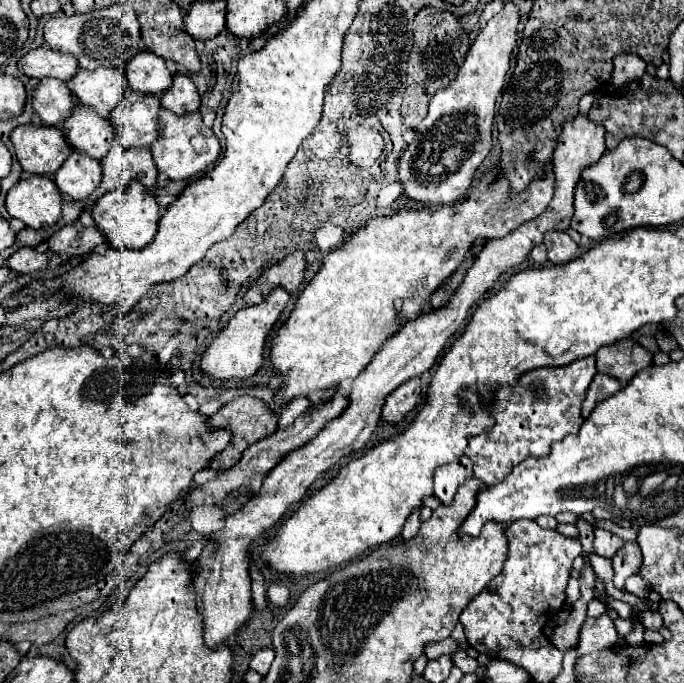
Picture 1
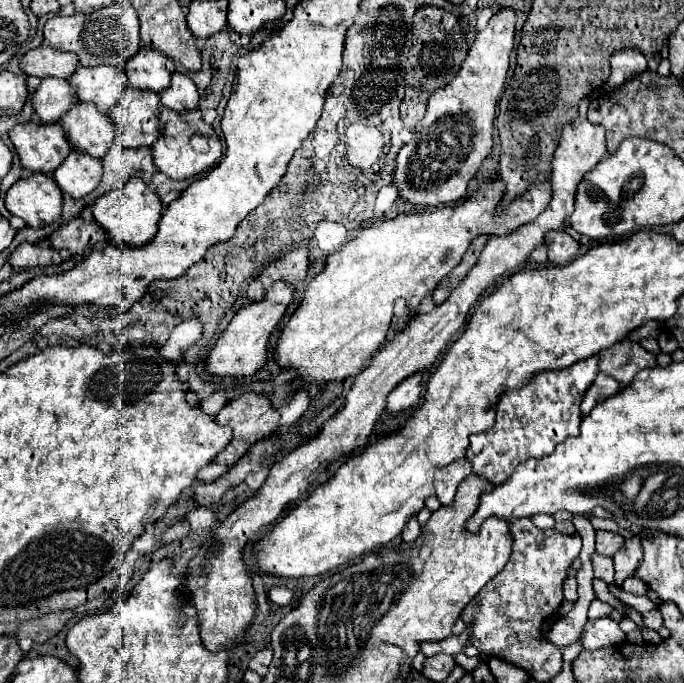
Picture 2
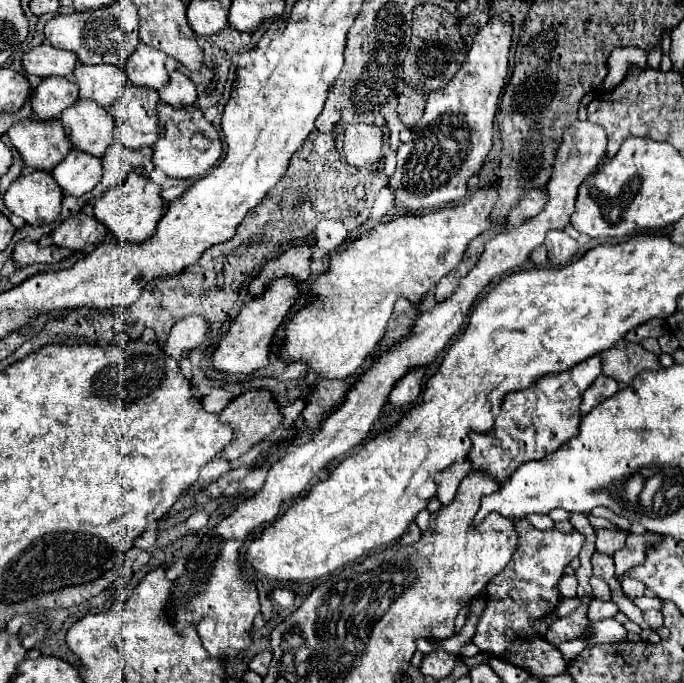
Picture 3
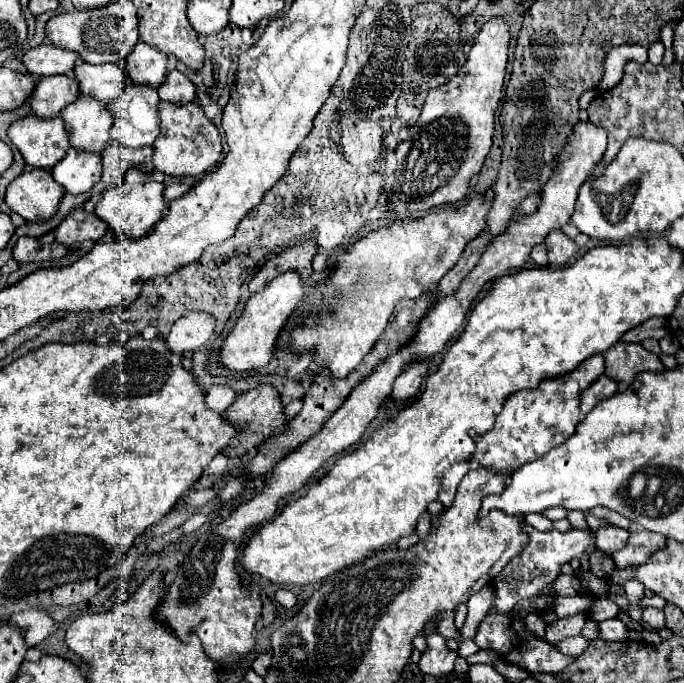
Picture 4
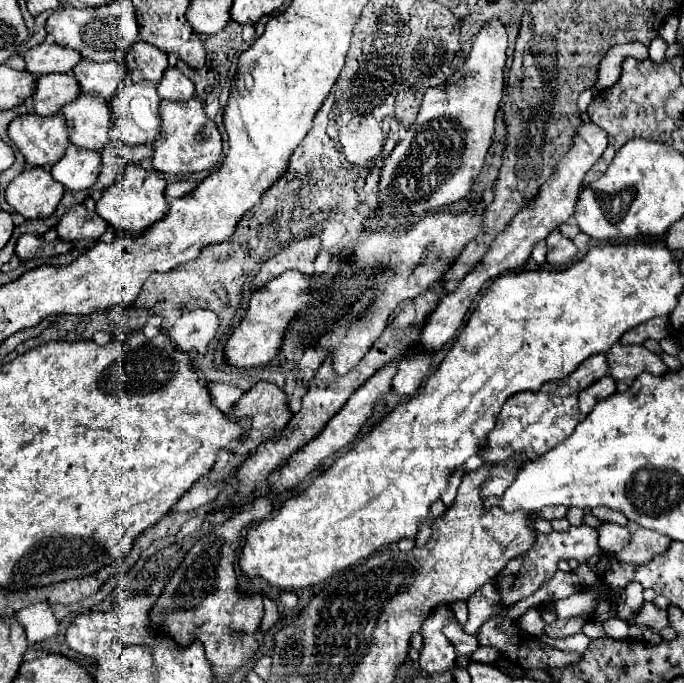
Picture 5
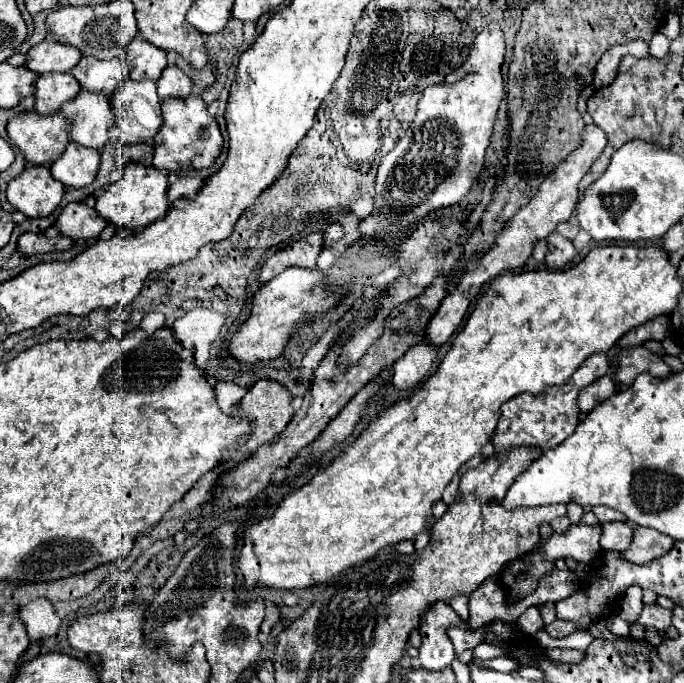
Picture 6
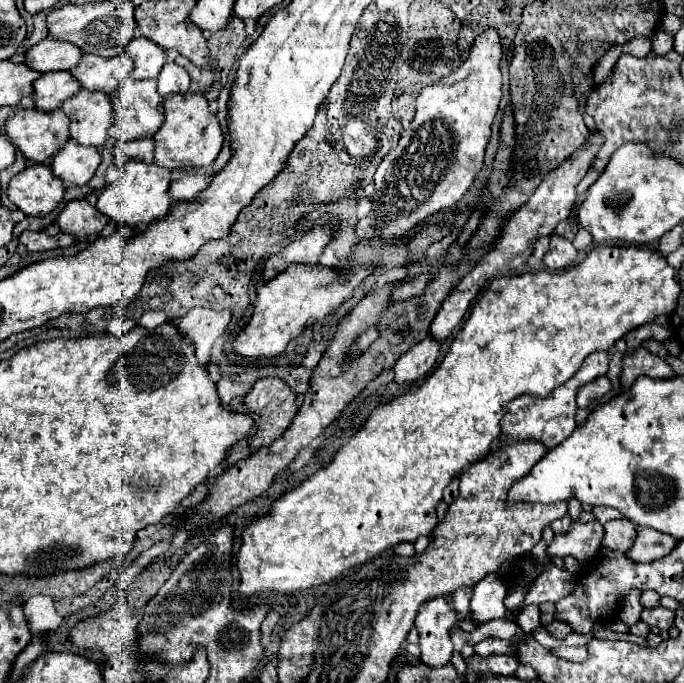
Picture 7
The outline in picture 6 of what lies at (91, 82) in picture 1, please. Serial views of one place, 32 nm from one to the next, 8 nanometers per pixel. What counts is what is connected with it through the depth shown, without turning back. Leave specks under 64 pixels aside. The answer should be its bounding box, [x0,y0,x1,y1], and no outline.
[70,56,130,96]

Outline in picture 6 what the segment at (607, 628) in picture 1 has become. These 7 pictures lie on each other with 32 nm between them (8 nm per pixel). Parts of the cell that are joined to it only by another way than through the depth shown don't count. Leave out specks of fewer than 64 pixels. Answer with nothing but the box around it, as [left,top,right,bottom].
[606,616,628,636]

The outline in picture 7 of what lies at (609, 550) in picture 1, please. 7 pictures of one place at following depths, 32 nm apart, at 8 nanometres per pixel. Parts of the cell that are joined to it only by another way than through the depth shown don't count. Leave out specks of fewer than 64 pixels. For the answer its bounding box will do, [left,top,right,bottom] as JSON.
[602,518,636,552]

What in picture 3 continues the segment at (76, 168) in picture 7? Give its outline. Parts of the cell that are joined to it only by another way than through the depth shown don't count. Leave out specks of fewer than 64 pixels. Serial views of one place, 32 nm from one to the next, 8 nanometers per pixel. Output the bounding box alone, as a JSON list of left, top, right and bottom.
[52,148,102,196]

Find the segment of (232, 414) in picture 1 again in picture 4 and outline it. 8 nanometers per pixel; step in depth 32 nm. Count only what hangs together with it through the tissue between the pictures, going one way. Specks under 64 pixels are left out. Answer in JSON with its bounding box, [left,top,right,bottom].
[224,384,286,456]

